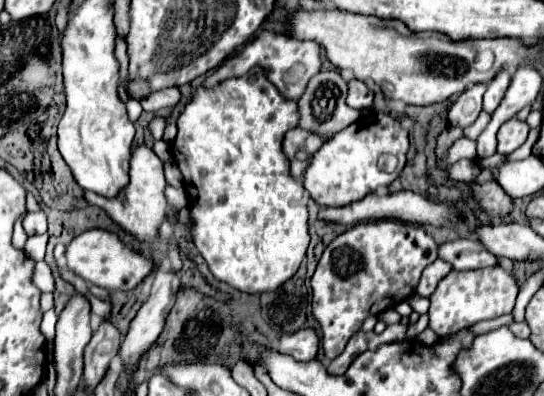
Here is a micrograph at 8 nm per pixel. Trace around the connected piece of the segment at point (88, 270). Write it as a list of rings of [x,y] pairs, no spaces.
[[[88,230],[76,236],[66,248],[66,264],[68,270],[84,278],[86,282],[92,282],[106,290],[132,290],[152,270],[150,258],[134,252],[132,246],[124,244],[116,234],[110,234],[106,230]]]

